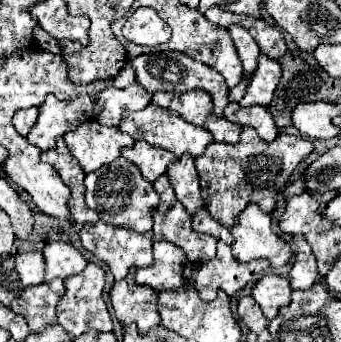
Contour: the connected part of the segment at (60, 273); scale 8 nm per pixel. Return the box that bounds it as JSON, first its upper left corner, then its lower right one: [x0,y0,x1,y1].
[44,242,88,280]

